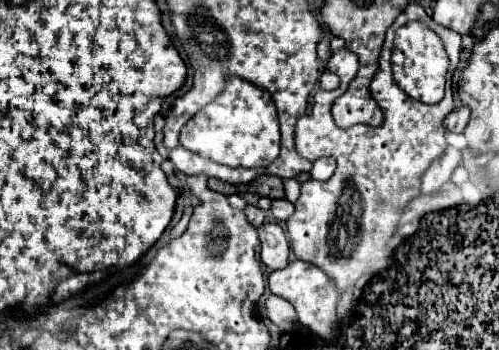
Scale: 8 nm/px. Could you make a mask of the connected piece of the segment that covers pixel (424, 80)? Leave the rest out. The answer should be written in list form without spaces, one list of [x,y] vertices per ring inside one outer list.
[[[404,24],[396,30],[392,44],[392,72],[396,84],[412,98],[424,104],[438,104],[444,98],[444,84],[448,73],[449,58],[442,40],[432,30],[426,30],[424,24]]]

